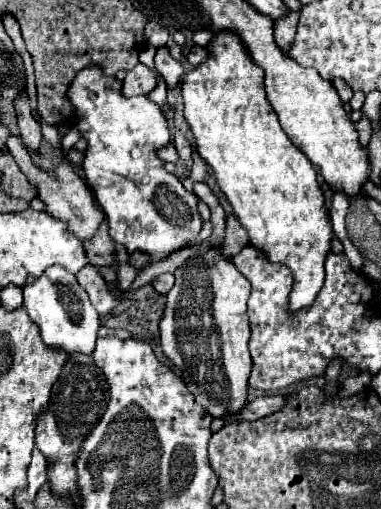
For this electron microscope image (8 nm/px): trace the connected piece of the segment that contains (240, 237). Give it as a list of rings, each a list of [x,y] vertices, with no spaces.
[[[228,214],[226,216],[226,234],[222,240],[222,256],[232,260],[244,246],[248,246],[248,232],[242,228],[242,224],[238,222],[236,214]]]

